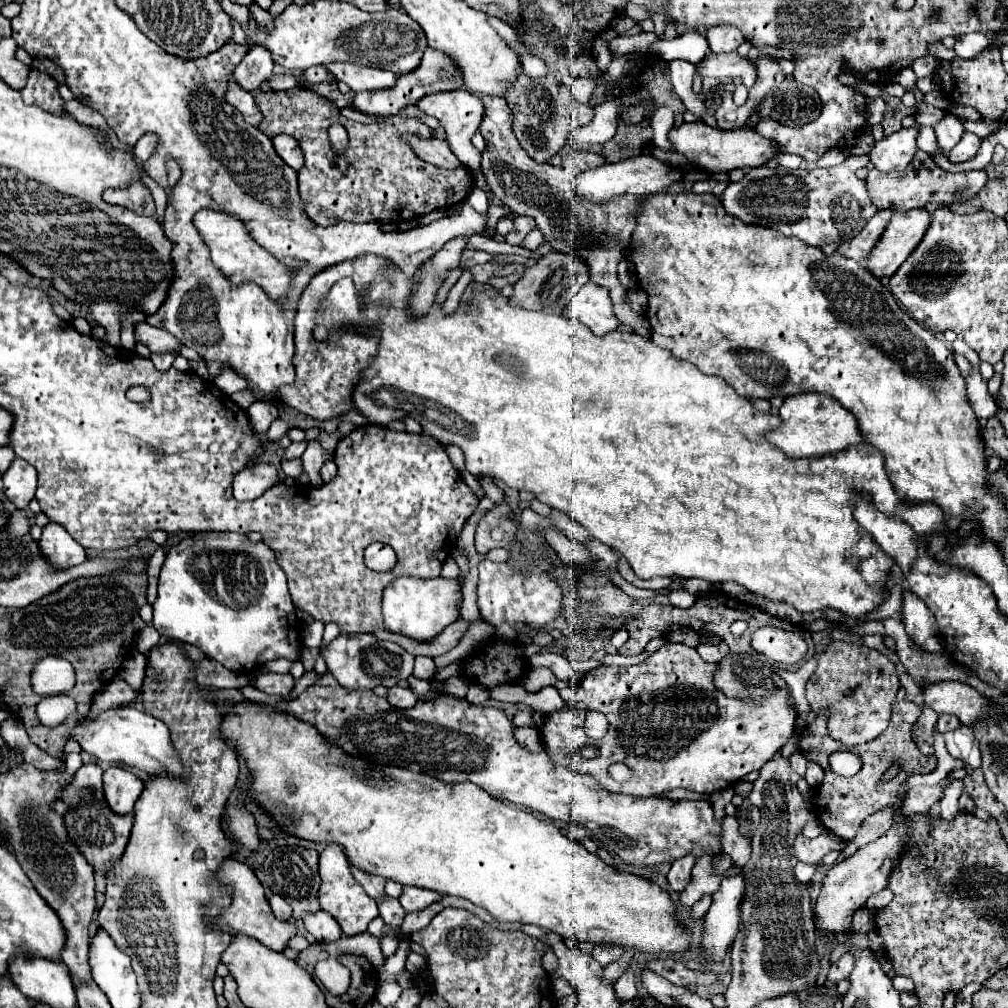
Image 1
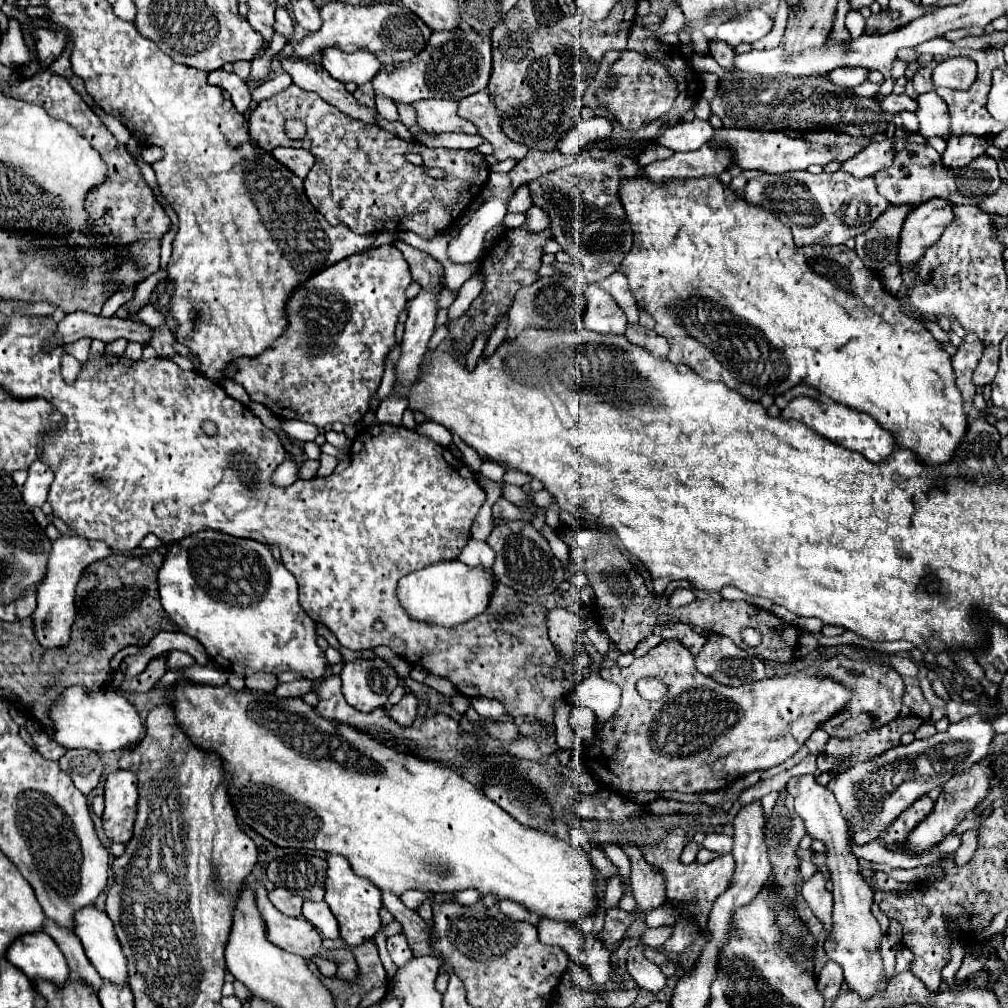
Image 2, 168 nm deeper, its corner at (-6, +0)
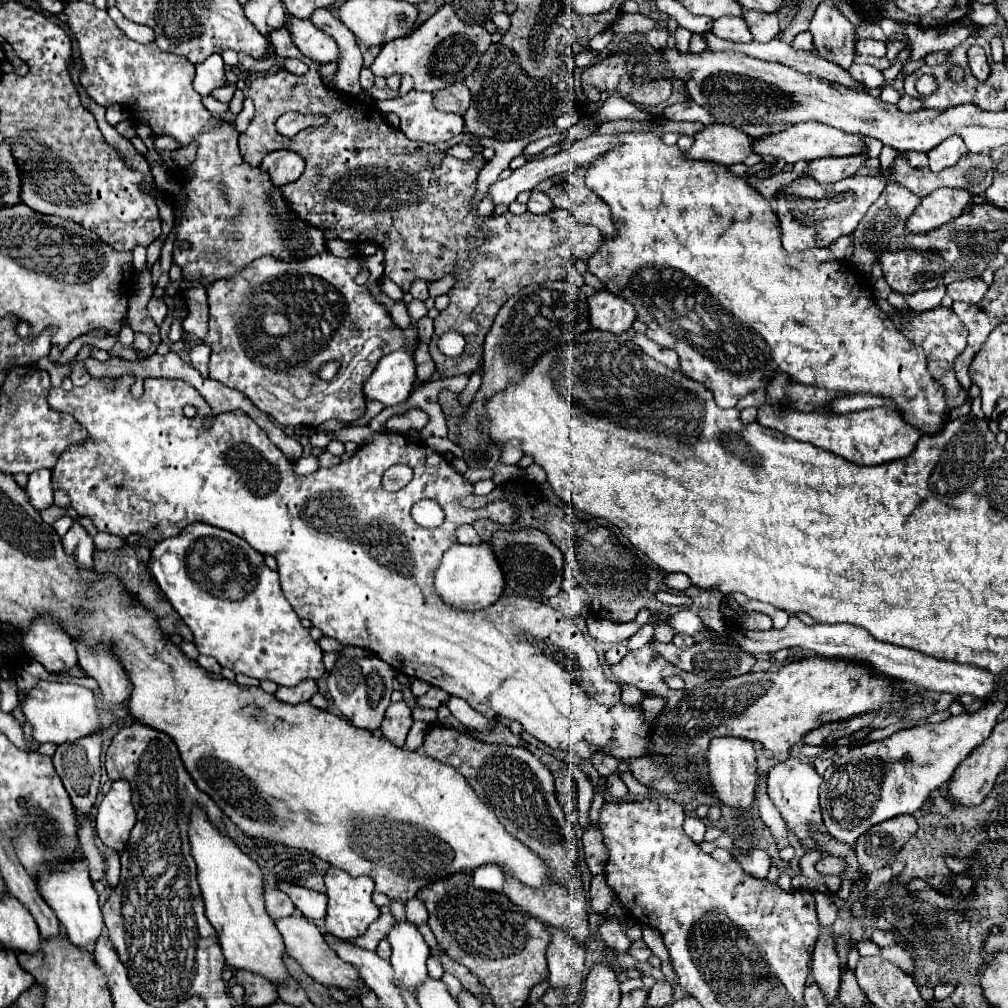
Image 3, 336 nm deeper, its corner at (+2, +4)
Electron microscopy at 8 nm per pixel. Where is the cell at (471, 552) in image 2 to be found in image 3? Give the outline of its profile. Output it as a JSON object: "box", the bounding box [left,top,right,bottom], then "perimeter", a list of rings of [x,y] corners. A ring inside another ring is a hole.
{"box":[457,525,483,545],"perimeter":[[[471,525],[457,527],[457,541],[459,543],[467,543],[467,545],[479,545],[479,543],[483,543]]]}

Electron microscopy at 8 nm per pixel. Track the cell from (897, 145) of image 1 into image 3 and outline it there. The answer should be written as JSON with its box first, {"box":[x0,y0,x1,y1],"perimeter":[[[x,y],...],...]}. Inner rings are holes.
{"box":[803,155,867,183],"perimeter":[[[851,155],[851,159],[819,159],[809,161],[803,175],[815,179],[817,183],[837,183],[845,177],[851,177],[857,173],[859,167],[863,167],[867,155]]]}

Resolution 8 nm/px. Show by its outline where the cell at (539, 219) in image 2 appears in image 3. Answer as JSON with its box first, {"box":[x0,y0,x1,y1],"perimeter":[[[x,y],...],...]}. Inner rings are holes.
{"box":[527,191,553,215],"perimeter":[[[531,191],[531,199],[529,199],[527,207],[529,207],[531,213],[537,215],[537,213],[547,213],[547,211],[551,211],[553,203],[551,203],[551,199],[549,199],[543,191]]]}

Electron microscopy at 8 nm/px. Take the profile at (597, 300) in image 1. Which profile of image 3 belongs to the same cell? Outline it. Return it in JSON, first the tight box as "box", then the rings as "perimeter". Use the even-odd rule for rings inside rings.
{"box":[589,291,637,335],"perimeter":[[[609,291],[593,293],[589,297],[589,311],[591,311],[591,325],[595,329],[611,331],[615,335],[629,331],[633,321],[637,319],[635,307]]]}

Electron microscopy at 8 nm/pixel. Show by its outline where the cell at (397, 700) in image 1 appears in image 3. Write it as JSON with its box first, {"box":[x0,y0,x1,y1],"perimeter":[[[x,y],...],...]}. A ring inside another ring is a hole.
{"box":[381,701,413,747],"perimeter":[[[405,701],[391,703],[381,725],[381,735],[389,743],[397,747],[405,747],[405,737],[411,725],[413,725],[413,717],[411,717],[411,709],[407,707],[407,703]]]}

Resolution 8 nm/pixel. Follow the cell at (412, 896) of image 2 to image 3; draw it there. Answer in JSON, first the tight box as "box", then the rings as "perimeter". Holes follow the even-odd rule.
{"box":[405,899,427,925],"perimeter":[[[409,899],[405,911],[407,911],[407,921],[411,921],[415,925],[425,925],[427,923],[427,909],[419,899]]]}

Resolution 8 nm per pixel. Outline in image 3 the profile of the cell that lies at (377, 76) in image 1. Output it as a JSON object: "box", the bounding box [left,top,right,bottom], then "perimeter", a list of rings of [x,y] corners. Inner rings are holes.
{"box":[285,17,339,63],"perimeter":[[[289,17],[285,23],[285,29],[289,31],[293,45],[305,57],[317,63],[331,63],[339,57],[339,47],[335,39],[331,39],[327,33],[317,29],[309,19]]]}

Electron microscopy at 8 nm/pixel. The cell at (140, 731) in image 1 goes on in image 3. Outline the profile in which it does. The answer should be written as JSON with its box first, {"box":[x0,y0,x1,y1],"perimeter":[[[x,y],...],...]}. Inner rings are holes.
{"box":[19,681,113,743],"perimeter":[[[39,681],[31,691],[27,691],[19,699],[21,711],[27,723],[33,727],[33,739],[39,743],[67,743],[75,741],[83,735],[89,735],[97,729],[107,729],[113,723],[111,709],[97,707],[99,701],[91,689],[73,685],[73,683],[53,683],[53,681]]]}

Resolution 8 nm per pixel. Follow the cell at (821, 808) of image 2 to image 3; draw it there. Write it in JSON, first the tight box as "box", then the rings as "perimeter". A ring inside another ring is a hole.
{"box":[769,759,823,849],"perimeter":[[[785,759],[777,765],[773,765],[769,769],[769,797],[773,801],[773,805],[781,811],[787,827],[795,833],[795,837],[801,841],[803,847],[807,849],[815,849],[815,841],[813,841],[813,833],[809,831],[809,825],[819,827],[819,831],[823,831],[823,823],[821,823],[821,807],[819,807],[819,785],[821,785],[821,775],[815,771],[815,767],[811,763],[803,763],[799,759]]]}

